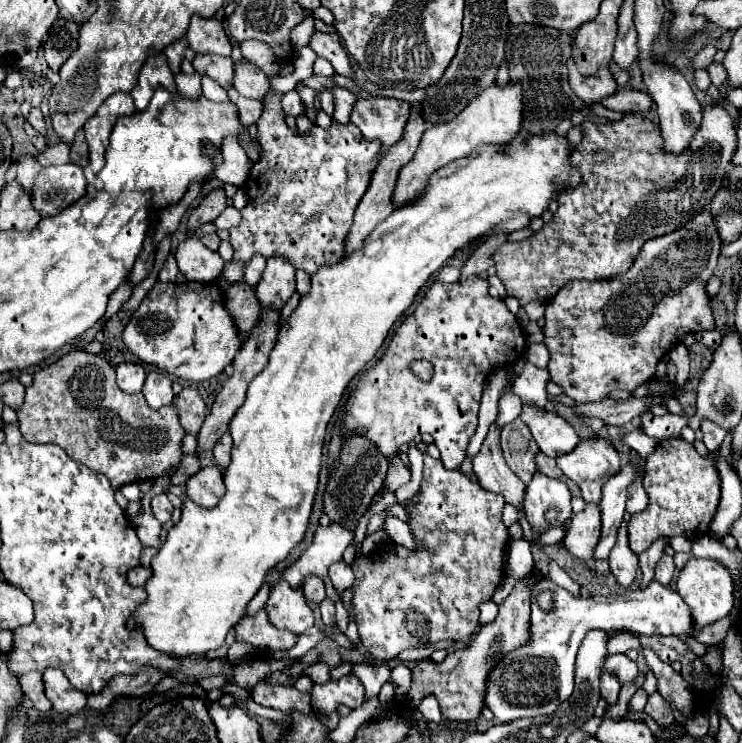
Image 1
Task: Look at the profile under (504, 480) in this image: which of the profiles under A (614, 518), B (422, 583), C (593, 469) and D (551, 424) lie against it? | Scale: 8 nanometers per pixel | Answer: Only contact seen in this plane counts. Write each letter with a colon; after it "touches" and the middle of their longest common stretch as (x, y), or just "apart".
A: apart
B: touches (490, 491)
C: apart
D: apart

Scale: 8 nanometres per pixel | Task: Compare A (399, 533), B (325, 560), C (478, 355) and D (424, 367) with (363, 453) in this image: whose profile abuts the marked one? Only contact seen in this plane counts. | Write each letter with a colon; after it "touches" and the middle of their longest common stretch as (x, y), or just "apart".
A: apart
B: touches (343, 526)
C: touches (371, 441)
D: apart

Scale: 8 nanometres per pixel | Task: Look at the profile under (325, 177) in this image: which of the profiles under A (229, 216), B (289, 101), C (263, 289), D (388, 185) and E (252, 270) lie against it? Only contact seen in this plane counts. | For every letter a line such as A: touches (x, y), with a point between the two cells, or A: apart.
A: touches (239, 222)
B: touches (281, 105)
C: touches (285, 257)
D: touches (357, 205)
E: touches (256, 253)

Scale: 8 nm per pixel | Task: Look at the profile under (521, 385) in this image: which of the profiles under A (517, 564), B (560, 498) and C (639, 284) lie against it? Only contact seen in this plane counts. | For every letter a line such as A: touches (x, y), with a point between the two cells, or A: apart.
A: apart
B: apart
C: touches (549, 373)

